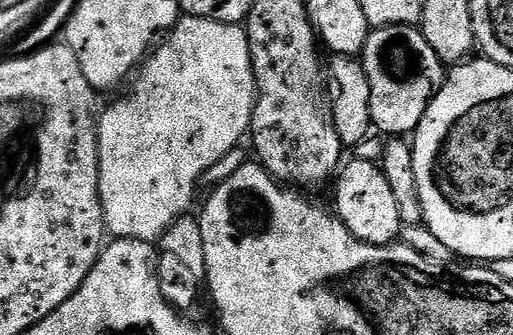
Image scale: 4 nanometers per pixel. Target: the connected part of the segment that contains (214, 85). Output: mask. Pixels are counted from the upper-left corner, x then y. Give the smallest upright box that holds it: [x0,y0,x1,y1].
[98,17,256,244]

